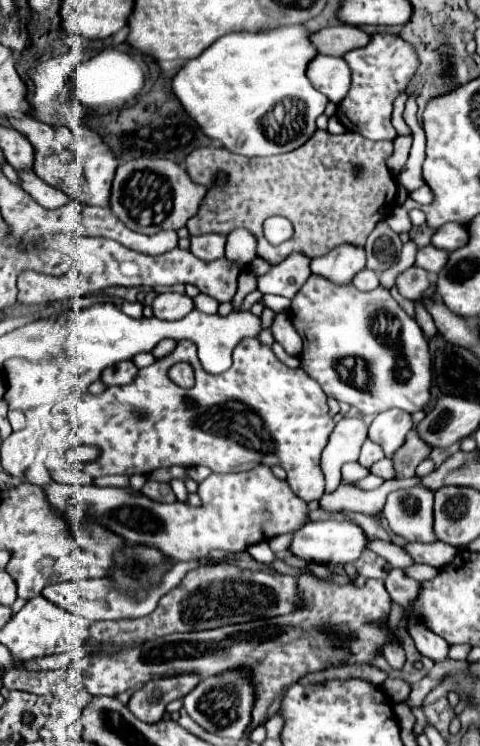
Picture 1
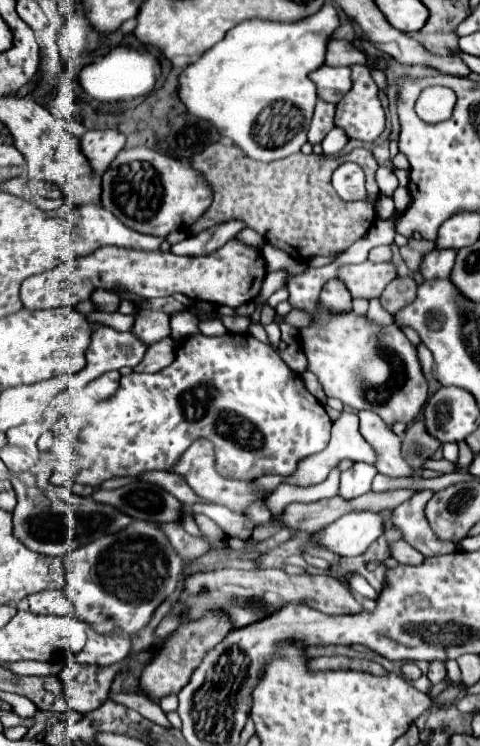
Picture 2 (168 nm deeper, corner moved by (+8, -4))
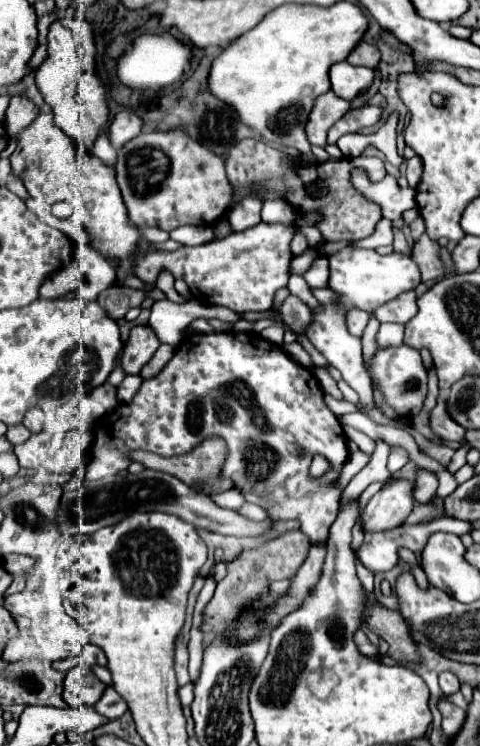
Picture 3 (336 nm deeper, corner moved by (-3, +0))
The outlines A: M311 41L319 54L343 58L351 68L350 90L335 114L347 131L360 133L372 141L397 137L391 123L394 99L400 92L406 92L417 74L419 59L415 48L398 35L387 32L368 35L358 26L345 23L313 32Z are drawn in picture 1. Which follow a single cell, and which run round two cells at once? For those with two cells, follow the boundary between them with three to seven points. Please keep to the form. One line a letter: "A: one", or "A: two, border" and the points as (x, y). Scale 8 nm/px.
A: two, border (371, 35), (370, 40), (364, 46), (353, 48), (345, 53), (343, 57)

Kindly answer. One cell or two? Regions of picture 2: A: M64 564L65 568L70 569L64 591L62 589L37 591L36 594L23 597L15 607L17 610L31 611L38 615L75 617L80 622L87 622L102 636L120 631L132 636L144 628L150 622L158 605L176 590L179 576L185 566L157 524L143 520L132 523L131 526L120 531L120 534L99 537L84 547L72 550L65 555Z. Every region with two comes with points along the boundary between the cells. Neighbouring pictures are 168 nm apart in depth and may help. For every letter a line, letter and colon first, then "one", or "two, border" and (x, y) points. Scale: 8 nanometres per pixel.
A: two, border (64, 590), (74, 610), (72, 614), (56, 615)

